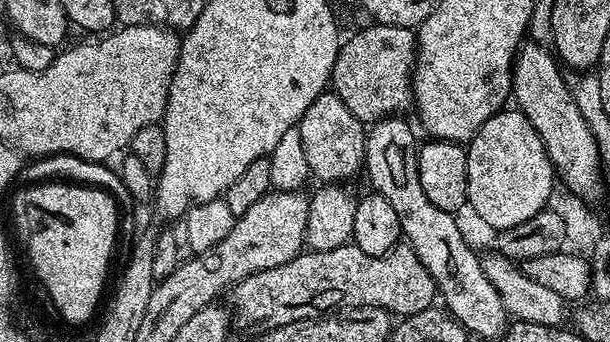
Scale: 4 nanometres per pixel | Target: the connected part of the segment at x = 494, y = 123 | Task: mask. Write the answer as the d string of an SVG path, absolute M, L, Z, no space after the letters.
M506 107L500 113L493 113L473 140L468 142L465 149L467 159L467 205L477 212L477 217L485 225L490 225L493 231L500 231L507 227L515 227L515 223L527 223L535 214L550 204L549 196L555 185L555 170L547 151L543 147L543 139L531 127L527 115L523 115L516 107Z

